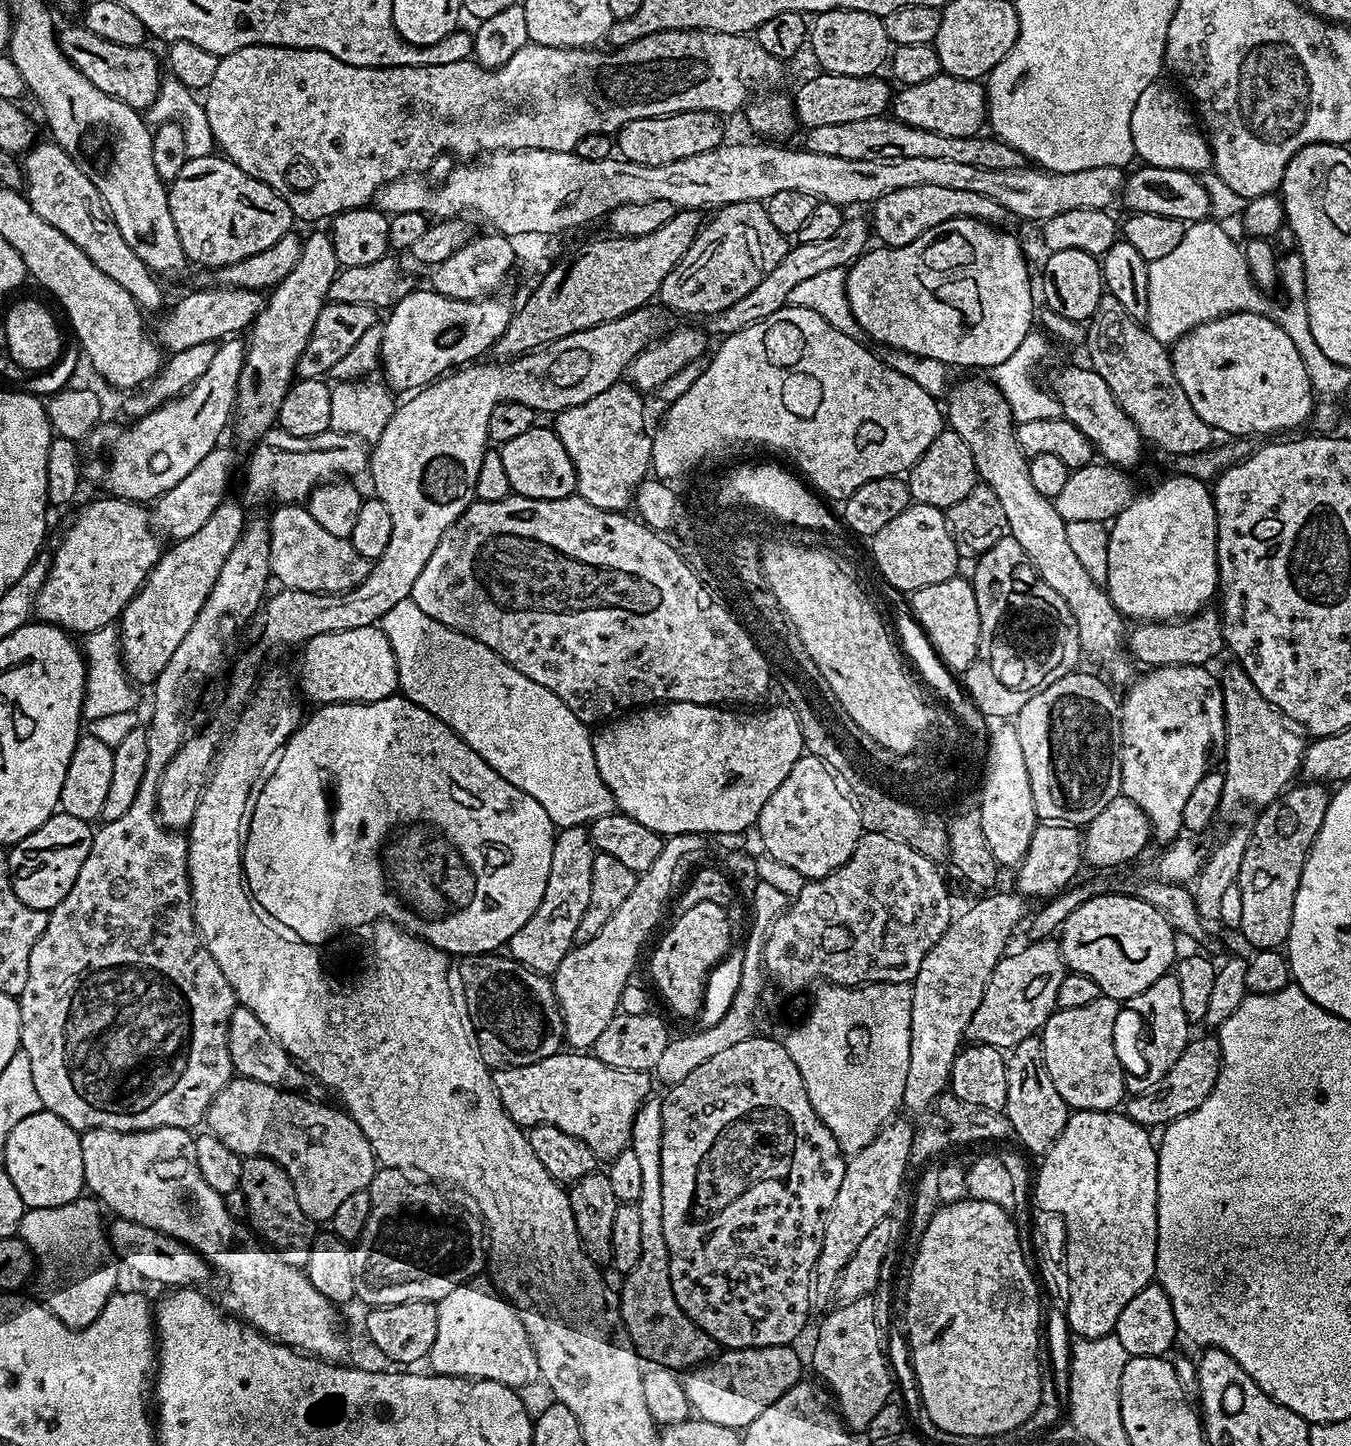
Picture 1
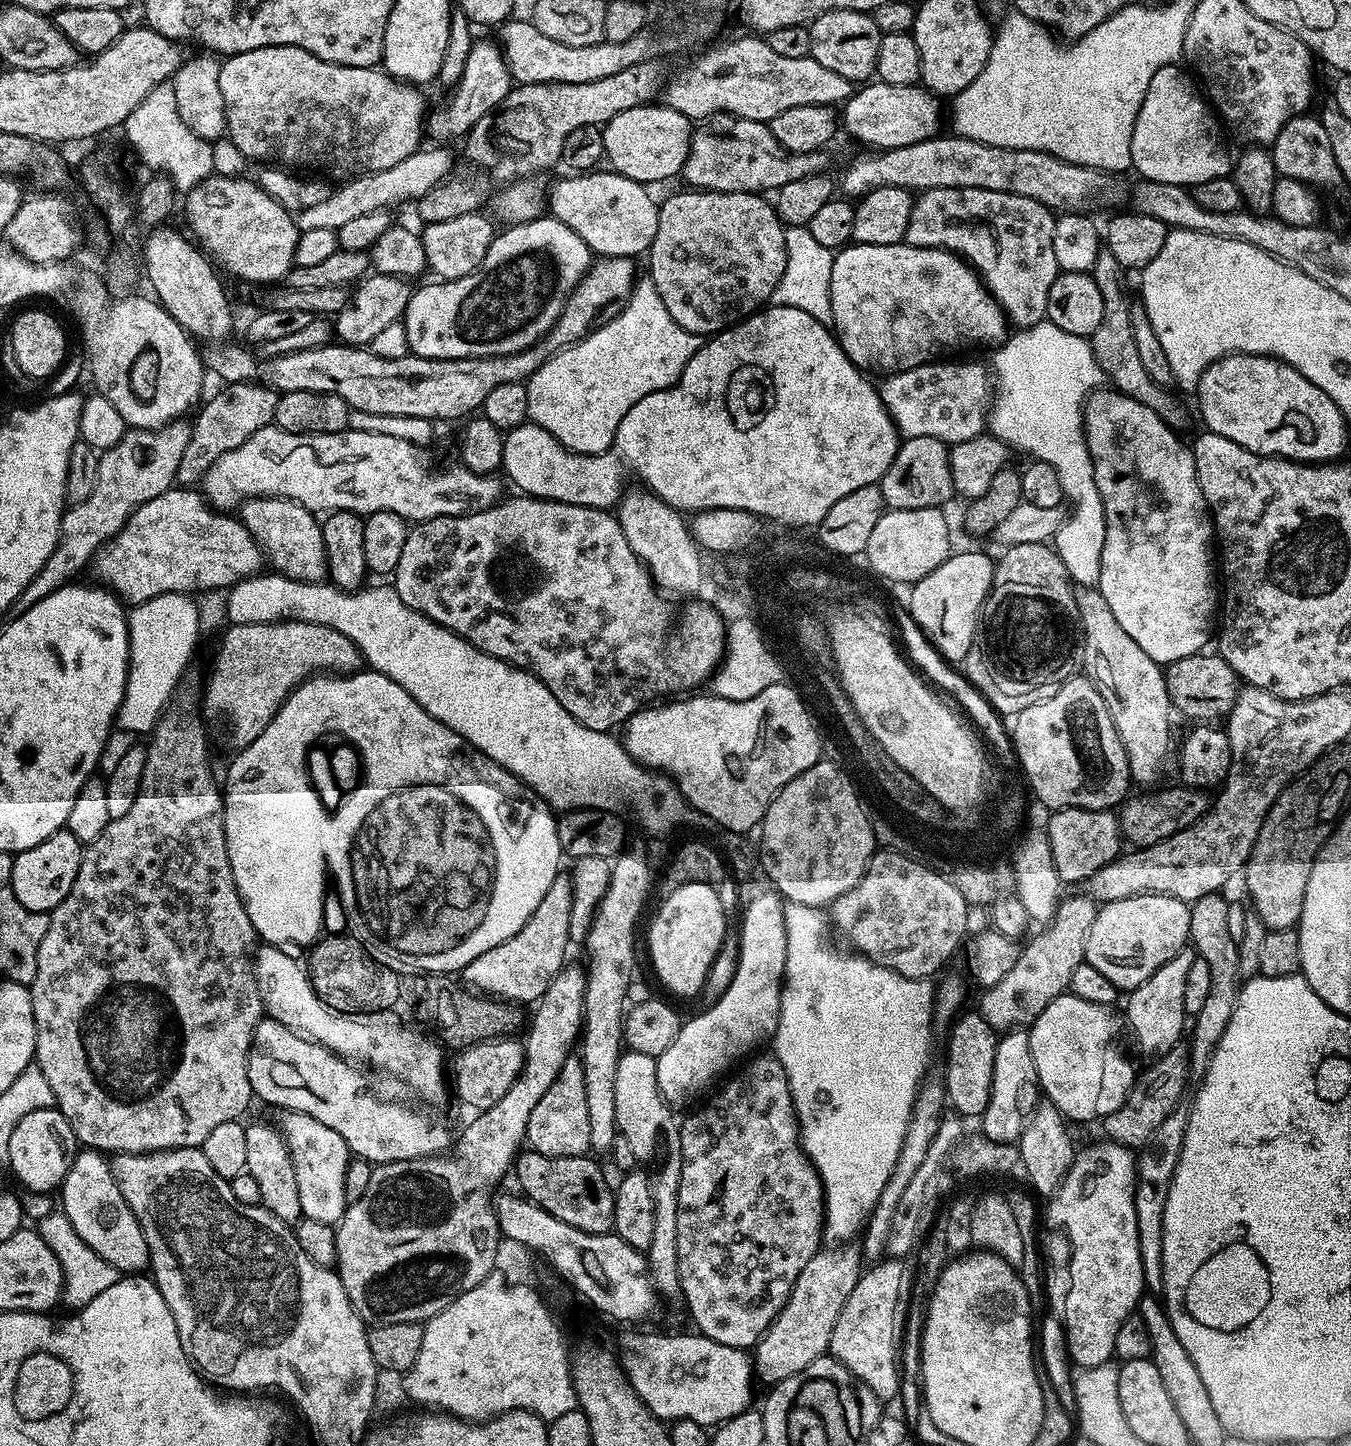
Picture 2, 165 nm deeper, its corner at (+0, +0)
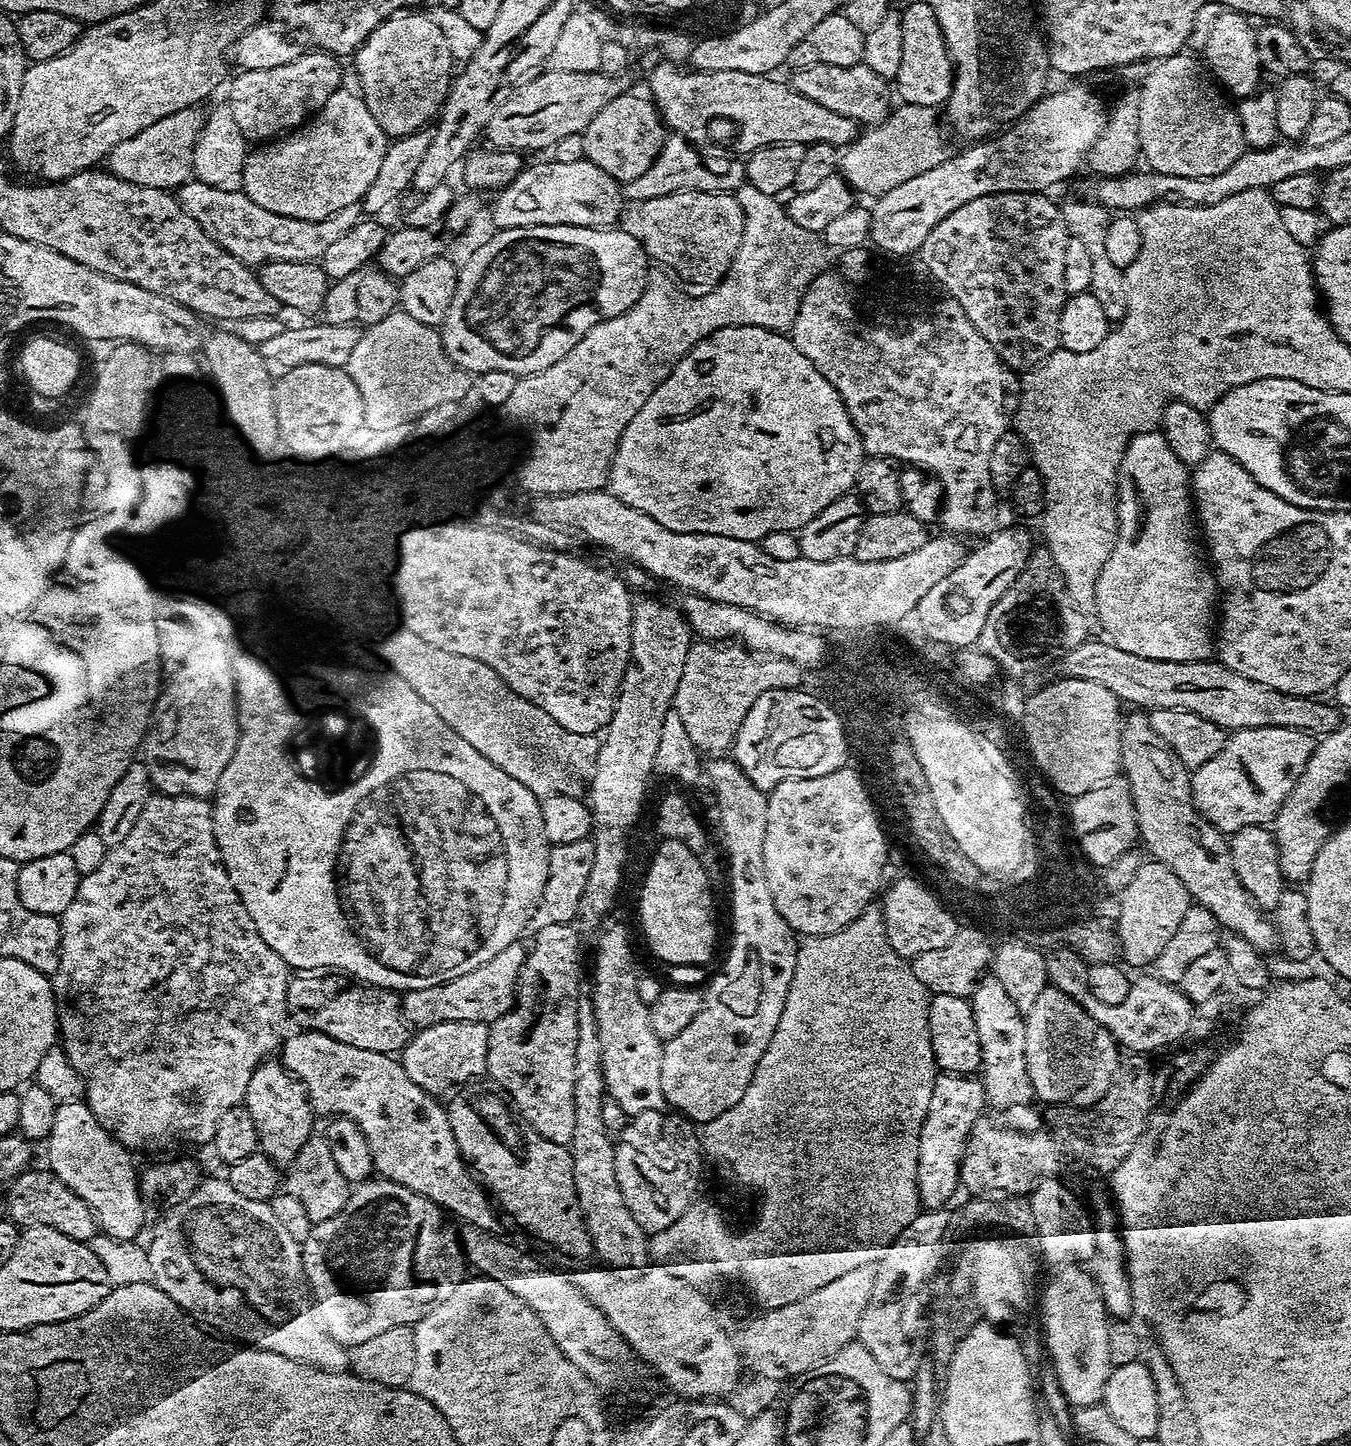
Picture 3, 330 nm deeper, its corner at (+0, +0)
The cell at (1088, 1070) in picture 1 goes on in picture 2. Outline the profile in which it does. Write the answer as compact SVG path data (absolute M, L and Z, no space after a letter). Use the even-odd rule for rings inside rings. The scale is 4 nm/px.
M1065 994L1054 998L1054 1002L1050 1002L1050 1006L1046 1006L1046 1010L1042 1010L1042 1014L1038 1014L1030 1026L1030 1052L1038 1070L1040 1091L1047 1103L1053 1104L1069 1121L1103 1121L1105 1116L1114 1114L1114 1110L1124 1105L1128 1091L1136 1083L1137 1069L1132 1069L1131 1062L1122 1053L1116 1052L1116 1035L1120 1032L1120 1024L1122 1028L1122 1020L1116 1017L1116 1010L1111 1004L1086 1002L1083 998Z

